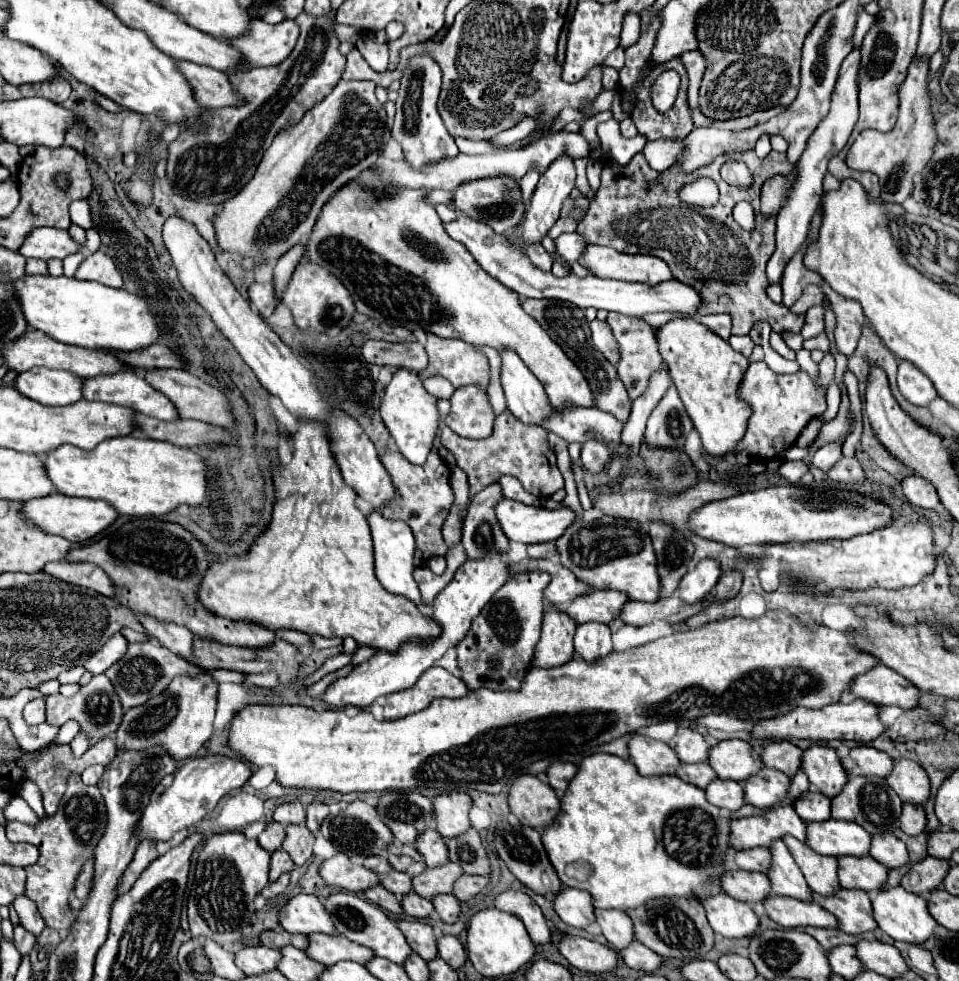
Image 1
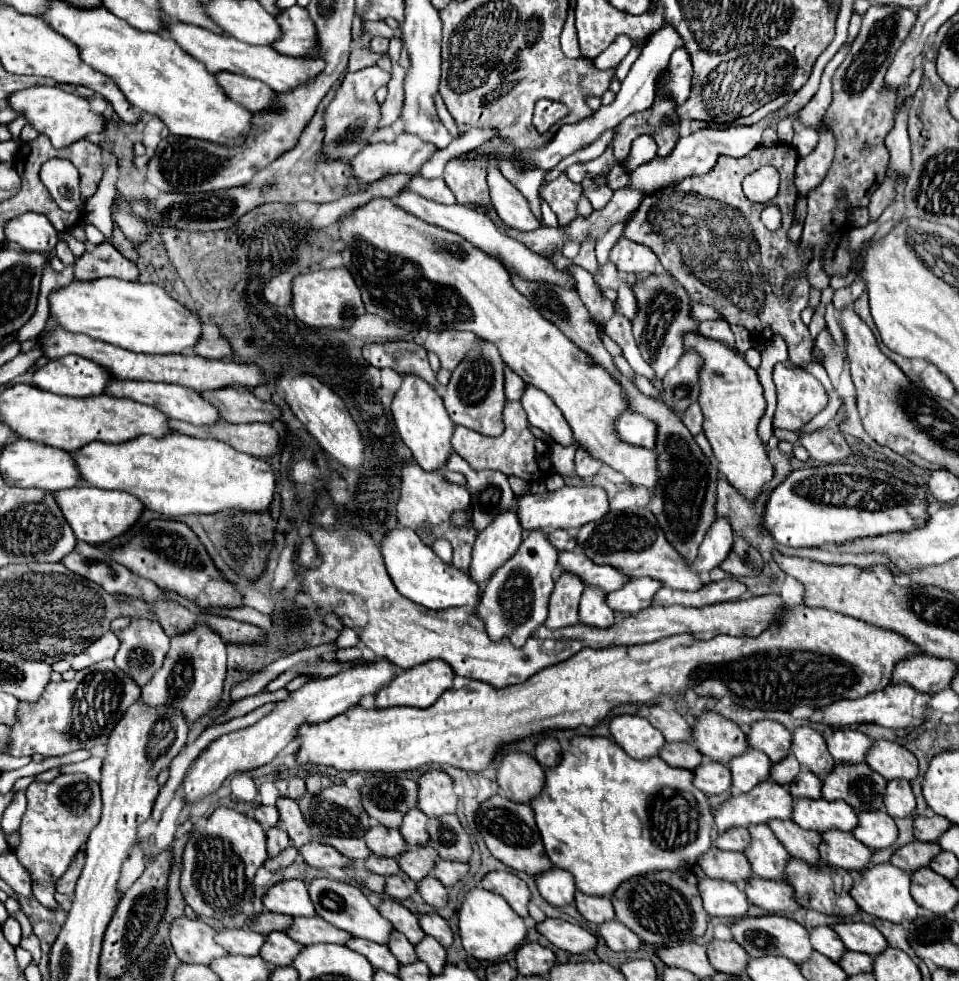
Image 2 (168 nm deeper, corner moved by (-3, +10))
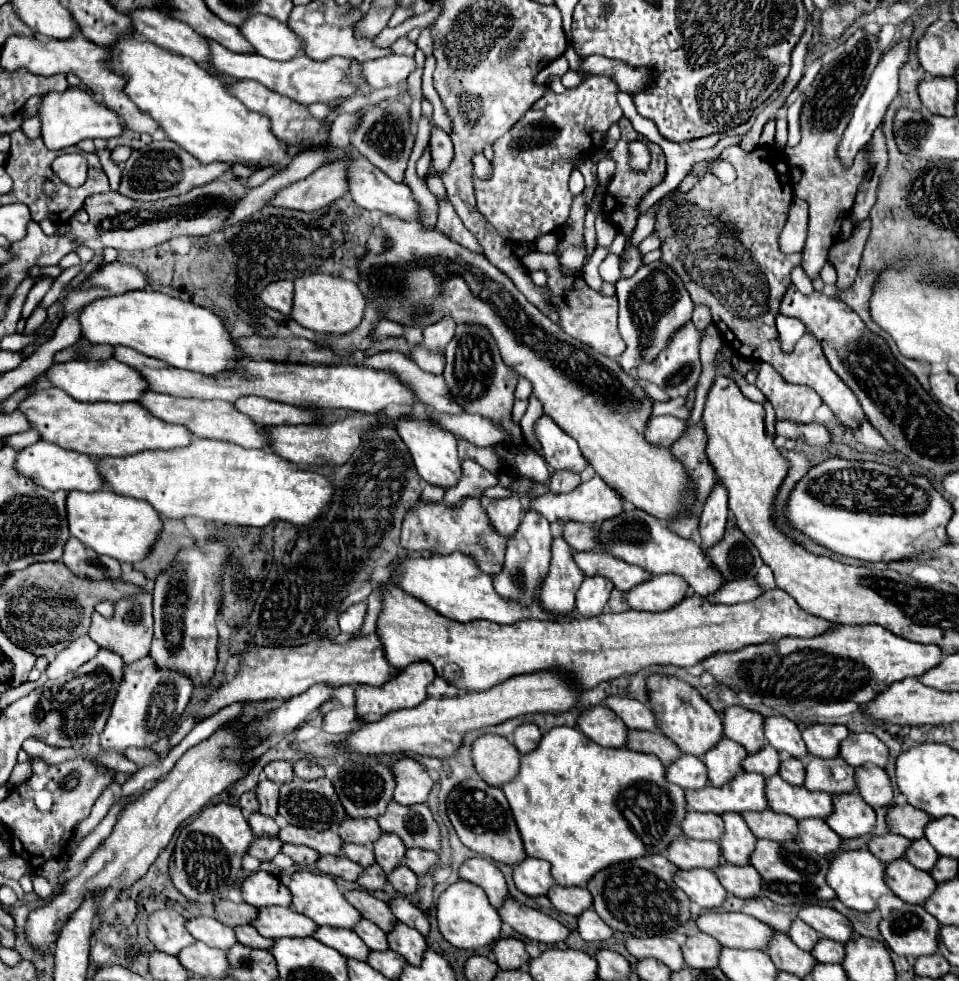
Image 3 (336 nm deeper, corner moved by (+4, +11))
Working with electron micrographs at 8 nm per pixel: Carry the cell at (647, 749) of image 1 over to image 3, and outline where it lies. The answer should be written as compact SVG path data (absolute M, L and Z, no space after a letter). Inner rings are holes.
M590 706L582 714L578 714L578 728L590 740L600 746L622 748L626 744L628 728L624 722L606 706Z

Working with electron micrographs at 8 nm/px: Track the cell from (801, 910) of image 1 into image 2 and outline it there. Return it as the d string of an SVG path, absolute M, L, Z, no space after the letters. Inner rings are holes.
M751 877L745 885L745 893L753 905L765 909L767 913L793 913L801 909L795 901L795 891L785 881Z

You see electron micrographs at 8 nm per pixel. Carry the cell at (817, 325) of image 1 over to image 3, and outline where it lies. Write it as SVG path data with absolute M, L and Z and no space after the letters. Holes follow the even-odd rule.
M782 314L776 318L776 326L778 326L778 332L780 332L780 348L782 348L782 352L792 352L796 340L806 332L804 324L794 322L792 318L786 318Z

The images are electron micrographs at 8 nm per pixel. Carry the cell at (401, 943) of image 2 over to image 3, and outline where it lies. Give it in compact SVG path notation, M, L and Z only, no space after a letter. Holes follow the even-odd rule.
M366 918L360 920L360 924L356 924L356 930L354 930L360 940L370 948L370 950L384 950L388 948L388 942L386 942L386 932L382 932L376 924L368 922Z

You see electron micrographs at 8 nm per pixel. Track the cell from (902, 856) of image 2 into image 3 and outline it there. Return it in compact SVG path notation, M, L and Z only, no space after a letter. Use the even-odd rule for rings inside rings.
M886 832L882 836L872 836L868 840L868 850L878 856L878 860L882 860L884 864L892 862L892 860L898 860L904 856L904 850L908 848L908 838L904 836L898 836L898 834L892 834L892 832Z

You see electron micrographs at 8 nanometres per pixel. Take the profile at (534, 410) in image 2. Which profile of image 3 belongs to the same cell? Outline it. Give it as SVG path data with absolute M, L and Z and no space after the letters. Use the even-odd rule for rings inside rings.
M542 416L536 426L538 442L542 444L542 456L554 470L572 470L582 472L588 466L588 460L582 456L578 442L560 430L548 416Z

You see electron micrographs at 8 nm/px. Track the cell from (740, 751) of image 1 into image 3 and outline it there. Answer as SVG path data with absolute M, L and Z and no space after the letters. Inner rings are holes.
M650 674L646 678L646 694L648 694L648 706L656 716L658 730L664 736L668 736L680 748L680 752L702 756L722 738L722 718L688 682L676 676Z

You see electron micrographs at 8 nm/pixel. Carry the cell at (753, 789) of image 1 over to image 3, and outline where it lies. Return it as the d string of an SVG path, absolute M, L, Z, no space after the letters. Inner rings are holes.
M720 738L716 748L708 750L702 756L702 762L706 764L708 770L708 780L712 786L726 784L730 778L742 772L742 760L746 756L746 750L740 748L740 744Z

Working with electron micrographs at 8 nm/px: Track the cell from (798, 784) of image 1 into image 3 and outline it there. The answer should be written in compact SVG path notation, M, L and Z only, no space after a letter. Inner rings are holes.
M768 744L764 748L760 748L760 752L748 754L742 760L742 770L744 772L756 772L756 774L762 774L764 778L770 778L770 776L778 774L778 768L780 768L778 752Z

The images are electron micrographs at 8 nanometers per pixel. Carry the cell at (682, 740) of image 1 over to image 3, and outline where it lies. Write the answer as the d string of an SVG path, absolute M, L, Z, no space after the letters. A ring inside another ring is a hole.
M608 696L606 706L620 716L620 720L634 730L656 730L656 718L652 710L634 700L634 698L620 698L620 696Z

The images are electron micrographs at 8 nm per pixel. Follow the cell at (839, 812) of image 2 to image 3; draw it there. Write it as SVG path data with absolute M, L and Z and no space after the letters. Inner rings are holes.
M778 774L766 778L766 800L774 812L784 812L796 820L826 818L832 814L832 796L826 792L810 792L784 782Z

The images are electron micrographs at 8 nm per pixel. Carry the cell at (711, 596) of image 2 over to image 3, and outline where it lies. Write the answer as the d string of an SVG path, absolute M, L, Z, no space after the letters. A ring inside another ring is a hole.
M754 578L744 580L732 580L726 582L724 588L716 592L716 596L710 596L710 602L722 602L722 604L736 604L736 602L750 602L756 600L762 594L762 586Z

